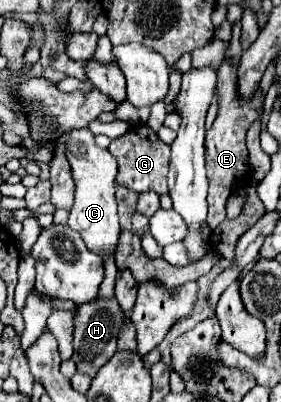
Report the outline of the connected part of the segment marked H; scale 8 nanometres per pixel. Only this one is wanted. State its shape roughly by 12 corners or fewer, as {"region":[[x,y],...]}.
{"region":[[116,297],[76,311],[78,373],[96,377],[116,353],[124,311]]}

